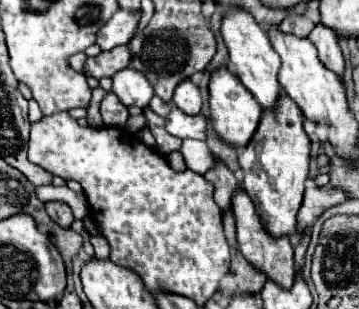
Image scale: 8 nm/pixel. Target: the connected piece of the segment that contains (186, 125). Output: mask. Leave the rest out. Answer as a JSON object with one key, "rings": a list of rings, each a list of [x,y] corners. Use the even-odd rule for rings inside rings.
{"rings":[[[171,107],[169,115],[165,117],[165,129],[169,135],[179,139],[201,139],[205,141],[205,117],[203,115],[185,115],[181,109]]]}

